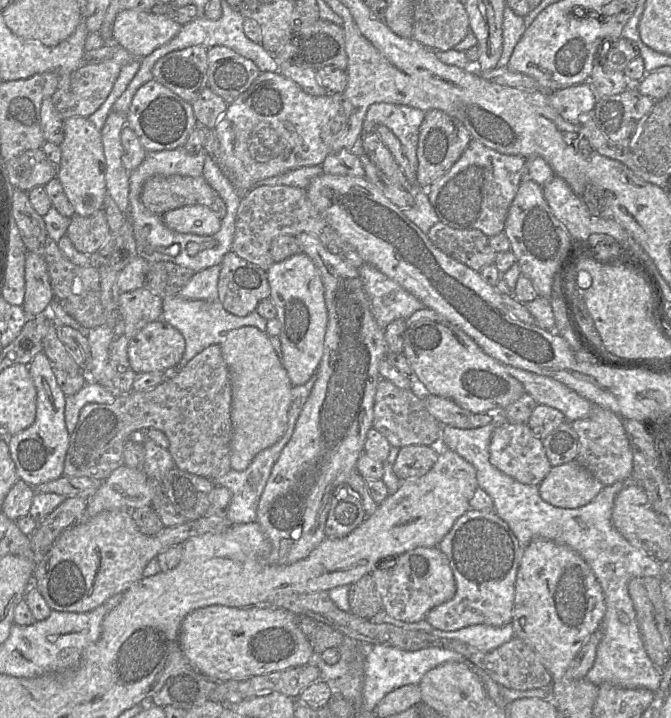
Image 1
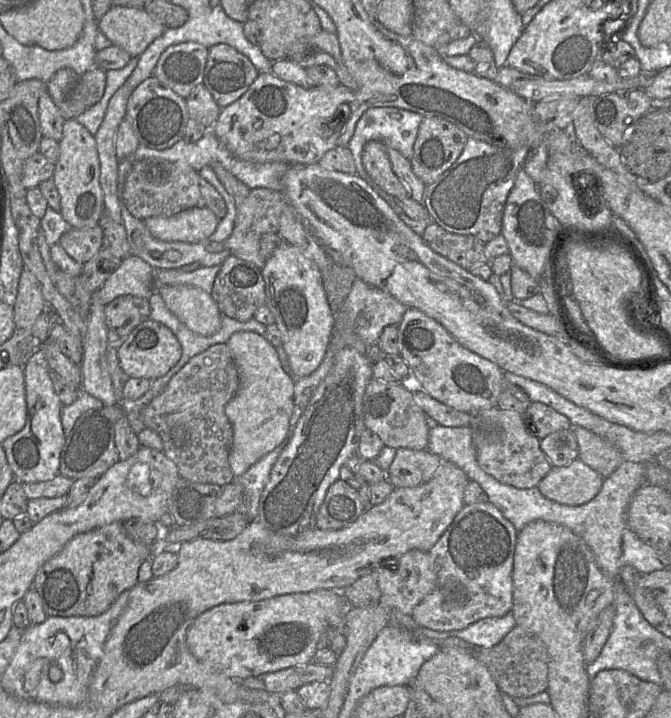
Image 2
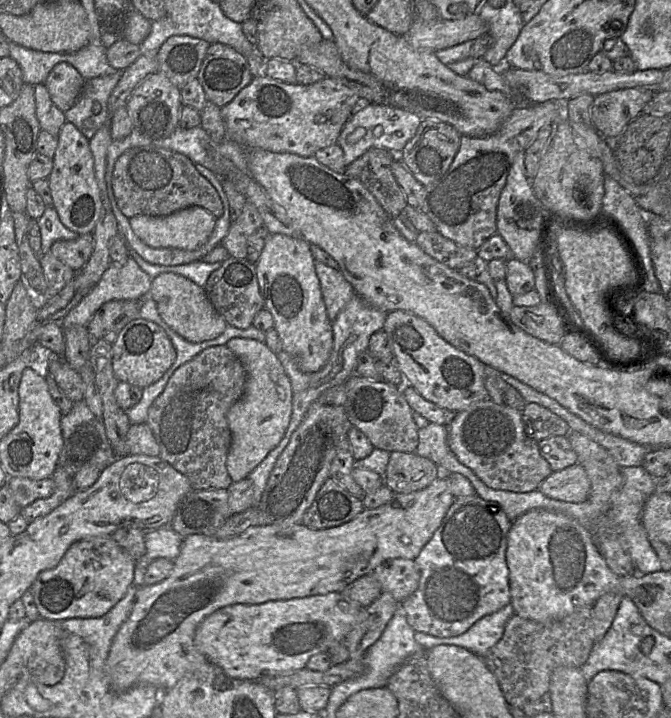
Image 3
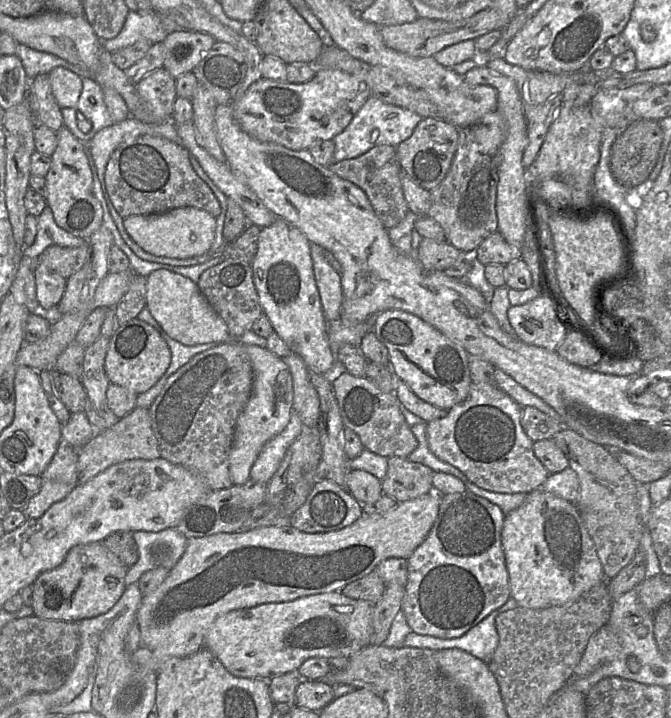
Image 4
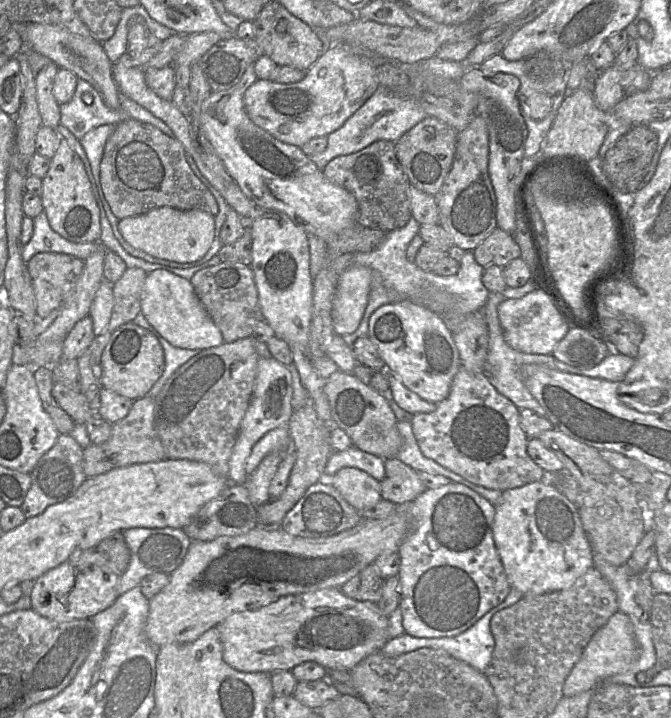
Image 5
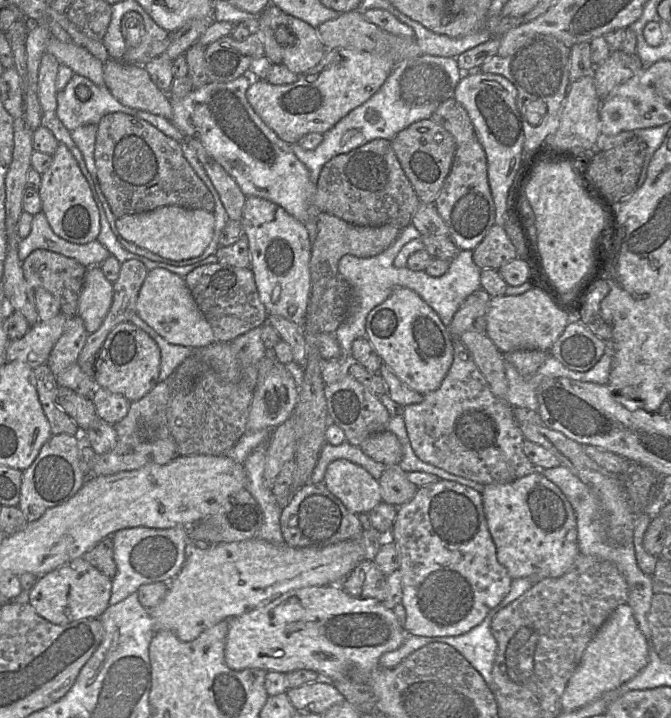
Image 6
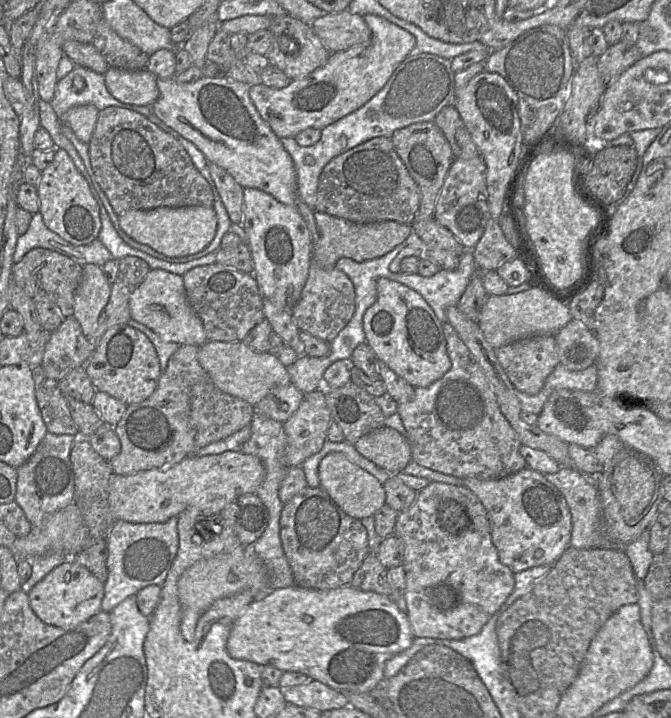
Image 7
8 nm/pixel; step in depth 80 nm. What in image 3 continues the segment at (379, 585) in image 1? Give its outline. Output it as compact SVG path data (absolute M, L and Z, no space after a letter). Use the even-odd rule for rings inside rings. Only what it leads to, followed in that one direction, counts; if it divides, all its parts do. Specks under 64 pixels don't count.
M390 559L374 569L382 593L390 593L401 604L418 588L420 572L415 560Z

